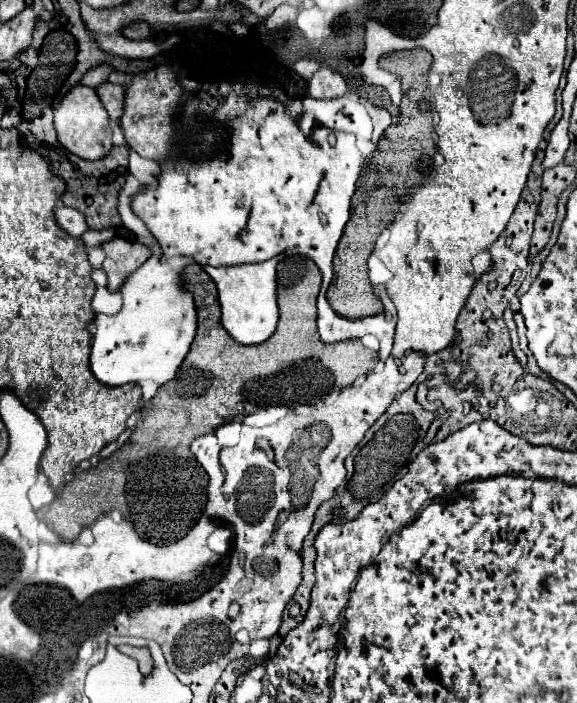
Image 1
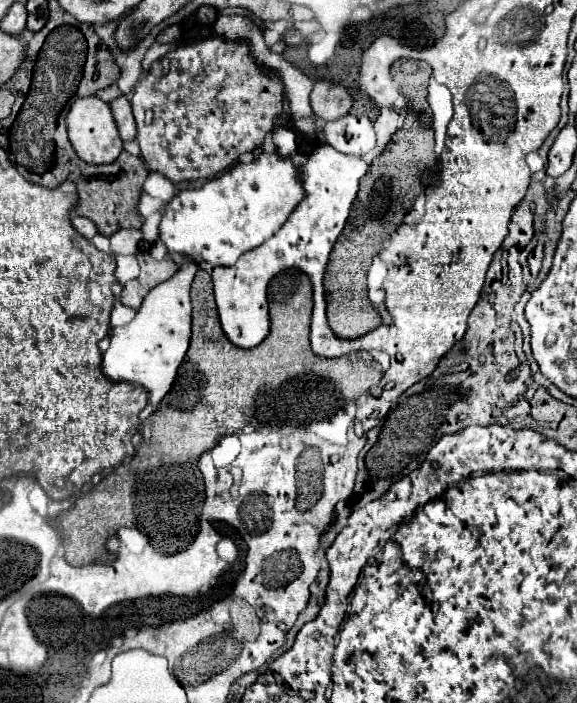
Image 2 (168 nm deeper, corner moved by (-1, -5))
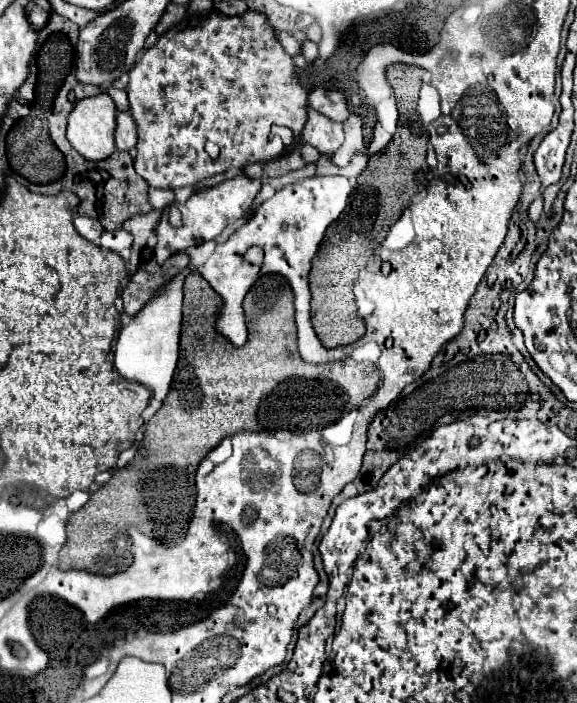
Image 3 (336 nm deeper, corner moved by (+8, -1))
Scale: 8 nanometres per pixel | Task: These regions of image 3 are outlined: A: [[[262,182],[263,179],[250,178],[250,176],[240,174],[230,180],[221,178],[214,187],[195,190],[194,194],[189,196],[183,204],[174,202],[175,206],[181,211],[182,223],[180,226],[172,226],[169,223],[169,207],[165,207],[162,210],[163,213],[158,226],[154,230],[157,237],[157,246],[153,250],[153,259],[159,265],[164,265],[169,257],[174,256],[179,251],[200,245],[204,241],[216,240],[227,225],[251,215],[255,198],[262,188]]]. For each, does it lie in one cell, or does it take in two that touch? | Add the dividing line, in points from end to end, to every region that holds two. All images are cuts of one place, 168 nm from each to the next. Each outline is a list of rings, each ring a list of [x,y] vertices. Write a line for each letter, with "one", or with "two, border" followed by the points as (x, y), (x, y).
A: one

